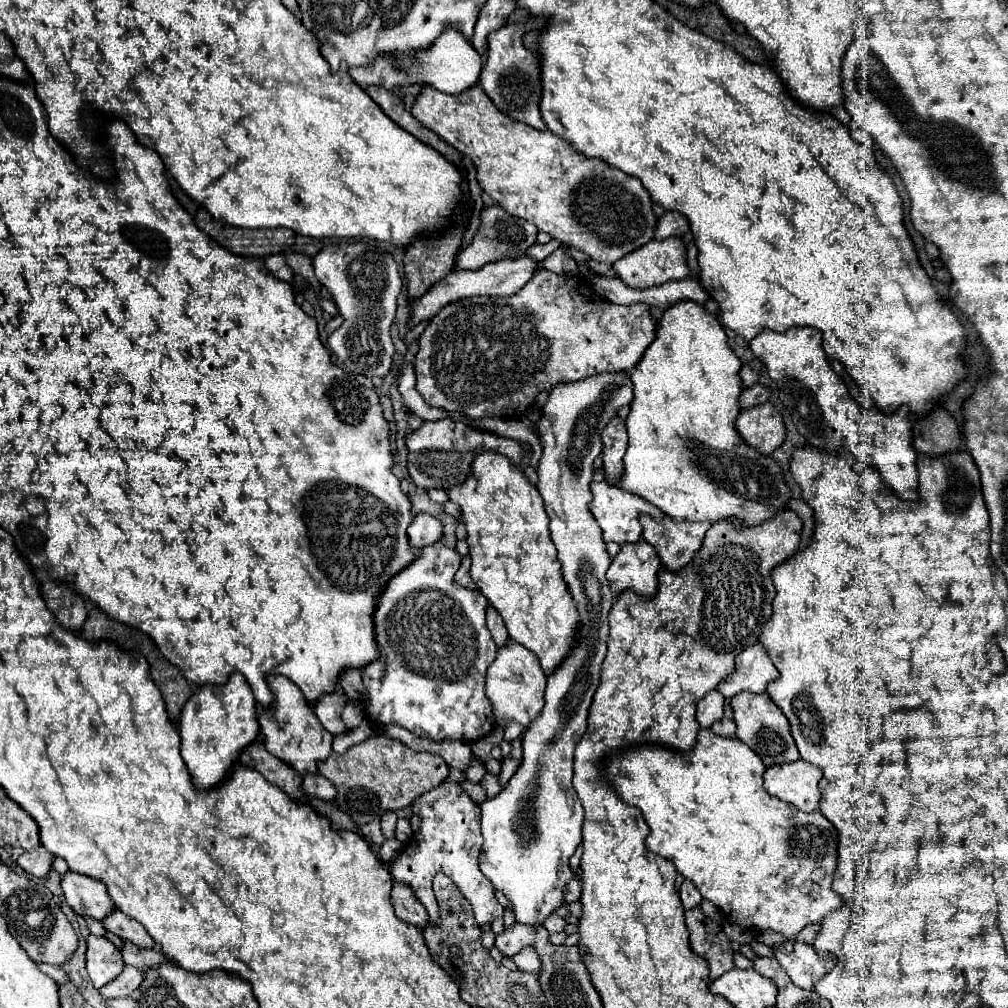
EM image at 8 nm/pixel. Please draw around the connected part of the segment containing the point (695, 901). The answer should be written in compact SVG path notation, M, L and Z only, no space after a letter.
M686 879L684 885L680 887L680 899L682 899L684 909L690 909L690 907L698 907L698 905L700 905L702 895L700 895L700 891L696 889L696 885Z

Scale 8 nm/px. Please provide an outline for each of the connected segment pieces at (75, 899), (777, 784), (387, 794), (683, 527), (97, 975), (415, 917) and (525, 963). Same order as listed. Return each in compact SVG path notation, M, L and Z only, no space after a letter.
M68 871L66 875L62 875L60 885L64 889L66 903L78 915L90 915L90 917L102 921L114 907L112 899L108 897L106 885L88 875Z
M802 759L784 765L772 765L764 773L764 789L780 797L798 809L812 813L818 809L820 791L818 781L822 779L822 769L810 765Z
M374 735L360 745L348 749L342 755L330 755L328 759L318 763L318 773L332 781L338 795L334 803L350 815L356 825L370 823L380 819L386 811L398 811L410 805L416 797L444 783L448 777L448 765L440 755L434 753L414 753L404 743Z
M642 515L640 525L642 539L656 547L662 565L670 571L682 569L694 557L710 527L708 521L676 521L672 517L656 521L650 515Z
M88 935L86 939L86 971L94 983L96 989L100 989L104 983L116 979L122 969L124 961L114 943L110 943L106 937Z
M394 883L392 889L392 903L396 909L396 915L404 921L410 923L418 929L422 929L428 923L428 913L424 909L424 905L418 901L418 897L414 897L412 889L404 883Z
M526 947L526 949L522 949L520 953L516 953L516 955L512 955L510 957L514 963L516 963L516 967L520 969L520 971L524 971L524 973L540 973L540 965L542 965L542 961L540 961L540 955L536 953L536 949L534 947Z

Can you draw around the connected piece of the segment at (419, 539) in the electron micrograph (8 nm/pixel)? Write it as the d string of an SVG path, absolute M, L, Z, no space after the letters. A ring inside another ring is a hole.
M426 513L414 515L412 523L408 525L408 539L414 549L422 549L424 545L432 545L442 537L442 523Z

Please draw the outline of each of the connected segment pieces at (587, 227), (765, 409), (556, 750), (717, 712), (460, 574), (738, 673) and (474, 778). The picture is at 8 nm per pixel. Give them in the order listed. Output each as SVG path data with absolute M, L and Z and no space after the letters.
M426 85L414 101L412 115L424 127L440 135L448 145L452 145L460 155L472 159L478 185L502 209L534 223L538 231L548 233L562 245L584 251L594 261L614 263L652 239L656 215L652 213L652 201L648 193L636 177L626 175L602 159L584 157L564 137L558 137L552 131L536 131L524 123L514 121L512 117L498 111L498 107L478 85L466 89L460 95L448 95Z
M770 403L740 411L736 419L736 431L748 443L750 449L762 455L770 455L776 447L782 445L786 437L782 415Z
M600 373L594 377L586 377L580 381L566 381L558 383L550 389L548 401L542 407L542 417L534 427L542 443L542 457L538 461L538 491L544 499L544 507L550 515L550 533L552 541L558 549L558 561L562 565L562 577L574 597L576 609L580 613L580 635L576 637L576 645L568 653L568 657L548 675L546 683L546 705L540 715L530 723L522 737L522 765L516 775L508 781L508 785L494 797L480 803L482 809L482 857L480 869L492 881L492 885L502 891L510 907L516 915L518 923L528 927L540 927L548 917L554 915L558 907L564 905L564 891L566 883L572 879L570 857L574 855L576 847L582 841L582 821L584 809L582 803L572 787L574 777L574 747L580 737L586 733L588 725L588 709L592 697L598 689L600 681L600 665L606 657L606 641L610 633L608 615L616 601L616 593L606 579L606 571L612 563L610 553L606 551L606 543L602 539L602 531L598 529L596 519L592 517L588 505L592 501L592 473L594 473L594 459L602 453L602 439L600 433L610 423L612 417L618 415L618 409L630 405L632 401L632 381L624 373Z
M710 691L706 697L702 697L698 701L698 711L696 711L696 719L700 727L708 729L712 727L712 723L720 721L724 717L722 707L724 707L724 697L720 697L718 691Z
M470 555L462 557L462 565L460 565L458 571L456 572L456 581L467 589L478 591L478 587L473 583L470 578L470 565L471 558Z
M756 643L748 649L744 649L738 655L738 663L736 663L736 671L732 675L728 675L720 685L718 691L730 699L734 695L738 695L740 691L750 691L750 693L762 693L768 685L770 679L776 679L776 667L772 665L766 649Z
M472 757L472 765L466 769L466 779L468 781L472 781L472 783L478 783L480 779L482 779L482 775L486 773L486 769L484 769L484 765L476 759L476 757Z

